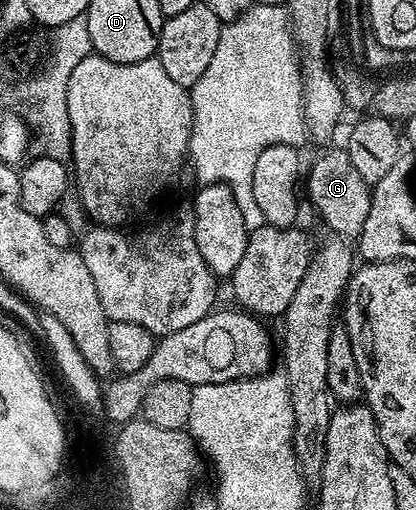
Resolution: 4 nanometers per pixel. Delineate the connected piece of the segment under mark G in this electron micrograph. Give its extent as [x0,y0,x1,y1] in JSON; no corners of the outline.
[308,148,372,239]

